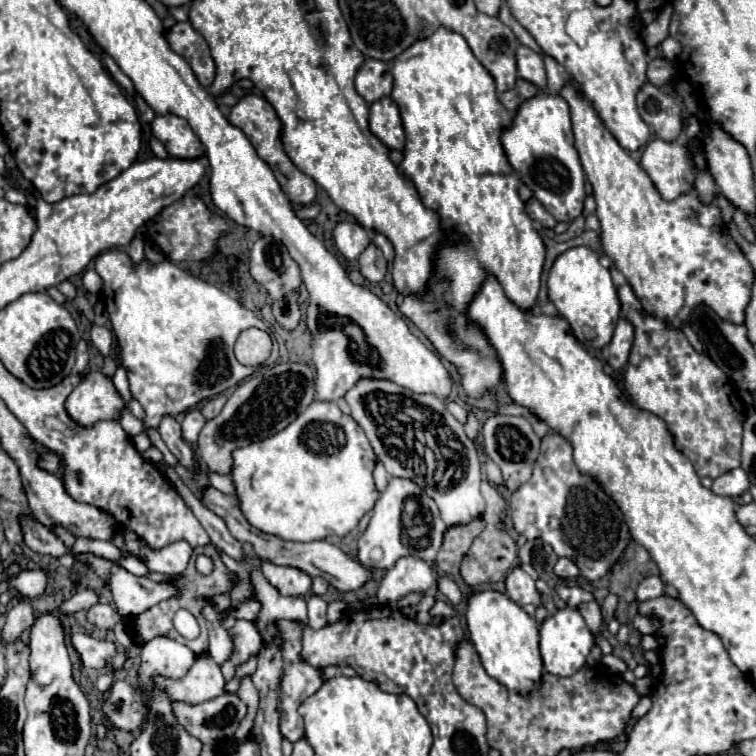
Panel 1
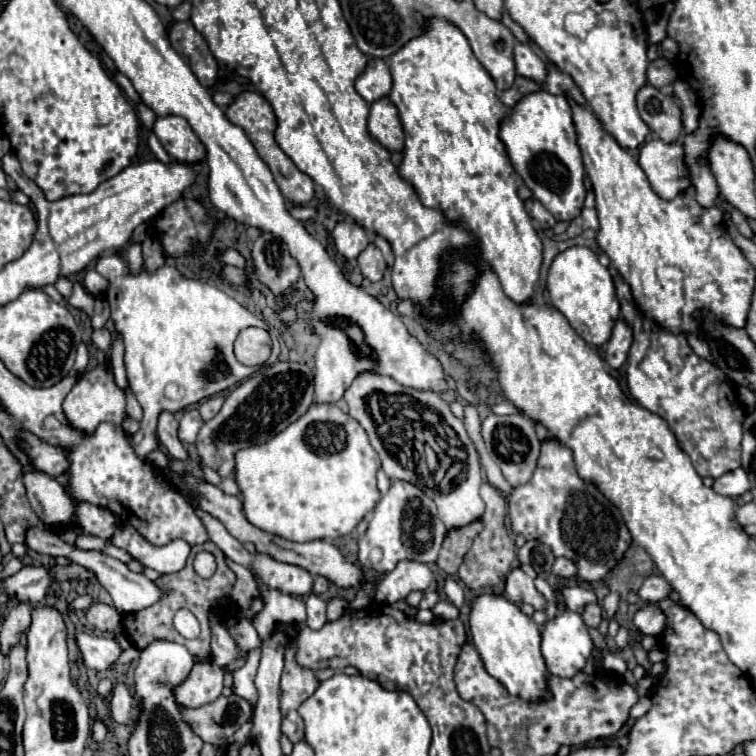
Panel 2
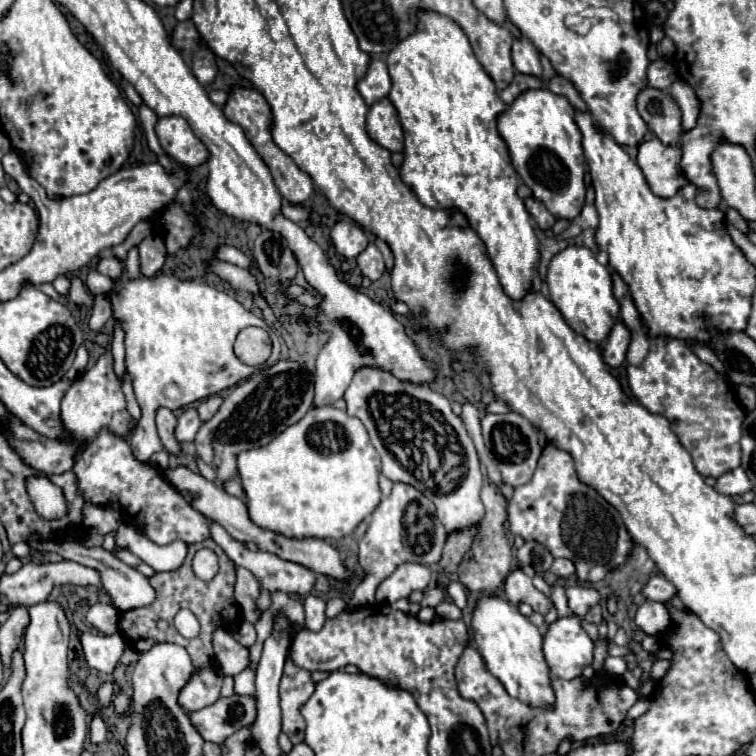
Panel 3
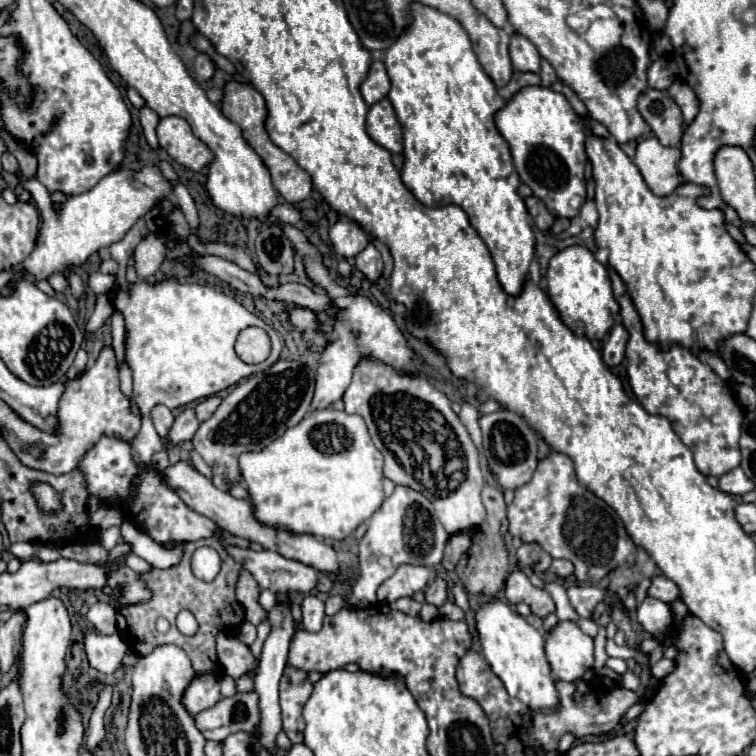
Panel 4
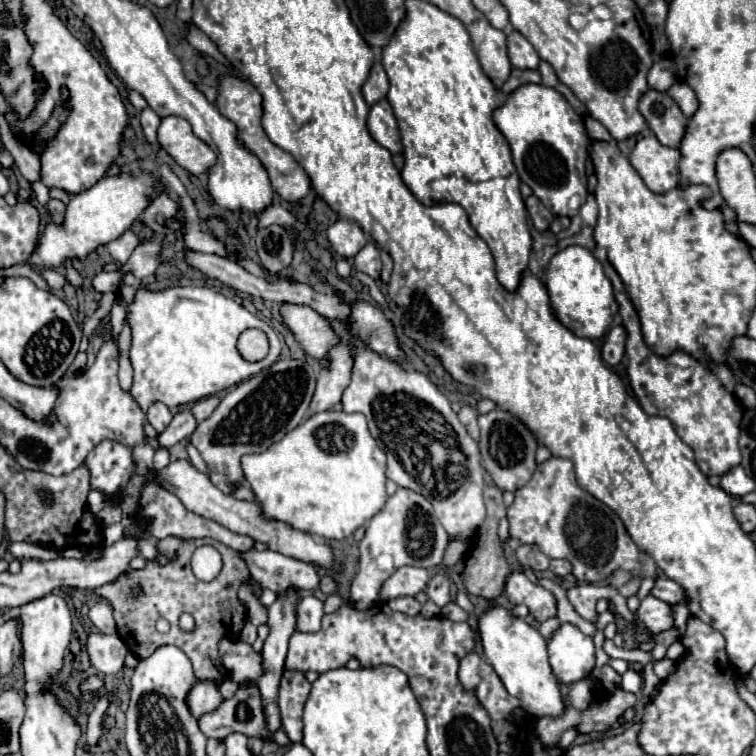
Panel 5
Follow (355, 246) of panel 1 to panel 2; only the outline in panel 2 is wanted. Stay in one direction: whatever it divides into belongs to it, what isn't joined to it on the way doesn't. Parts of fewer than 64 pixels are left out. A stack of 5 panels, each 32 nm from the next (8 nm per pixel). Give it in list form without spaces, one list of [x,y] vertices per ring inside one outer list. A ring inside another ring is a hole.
[[[338,222],[336,228],[332,230],[332,238],[334,238],[336,250],[338,250],[346,260],[356,258],[356,256],[370,244],[368,234],[366,234],[364,228],[358,226],[356,222]]]

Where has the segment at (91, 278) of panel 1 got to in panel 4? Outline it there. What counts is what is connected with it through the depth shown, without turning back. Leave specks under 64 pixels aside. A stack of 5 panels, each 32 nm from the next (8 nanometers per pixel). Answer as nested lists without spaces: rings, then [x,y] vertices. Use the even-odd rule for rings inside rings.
[[[94,272],[88,280],[90,290],[94,294],[108,294],[116,288],[116,276],[114,274],[102,274],[102,272]]]

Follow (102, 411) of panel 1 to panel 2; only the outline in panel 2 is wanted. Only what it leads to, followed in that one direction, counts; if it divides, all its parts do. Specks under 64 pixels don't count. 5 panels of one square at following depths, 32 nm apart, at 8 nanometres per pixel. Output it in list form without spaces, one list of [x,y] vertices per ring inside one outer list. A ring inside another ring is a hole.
[[[108,356],[96,368],[84,372],[82,378],[78,378],[74,388],[64,398],[62,410],[64,410],[68,424],[72,424],[72,428],[76,428],[78,432],[84,432],[84,434],[96,432],[98,424],[102,424],[102,422],[122,426],[122,422],[128,418],[126,400],[124,400],[124,392],[114,382],[114,374],[112,374]]]

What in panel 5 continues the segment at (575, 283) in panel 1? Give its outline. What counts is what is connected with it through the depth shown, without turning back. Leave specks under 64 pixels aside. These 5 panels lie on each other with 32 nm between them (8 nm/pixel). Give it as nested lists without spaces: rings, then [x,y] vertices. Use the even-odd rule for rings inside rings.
[[[568,246],[560,250],[546,268],[546,288],[550,296],[550,308],[568,330],[590,340],[604,338],[614,316],[618,314],[618,304],[602,264],[592,256],[590,250],[582,246]]]

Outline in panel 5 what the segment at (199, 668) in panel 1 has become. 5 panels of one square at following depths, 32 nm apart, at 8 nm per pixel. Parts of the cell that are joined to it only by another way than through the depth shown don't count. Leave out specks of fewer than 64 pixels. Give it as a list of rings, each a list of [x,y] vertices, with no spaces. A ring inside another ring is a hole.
[[[196,682],[188,694],[190,712],[196,718],[204,716],[204,712],[214,712],[222,704],[222,700],[224,698],[222,698],[218,686],[212,682]]]

